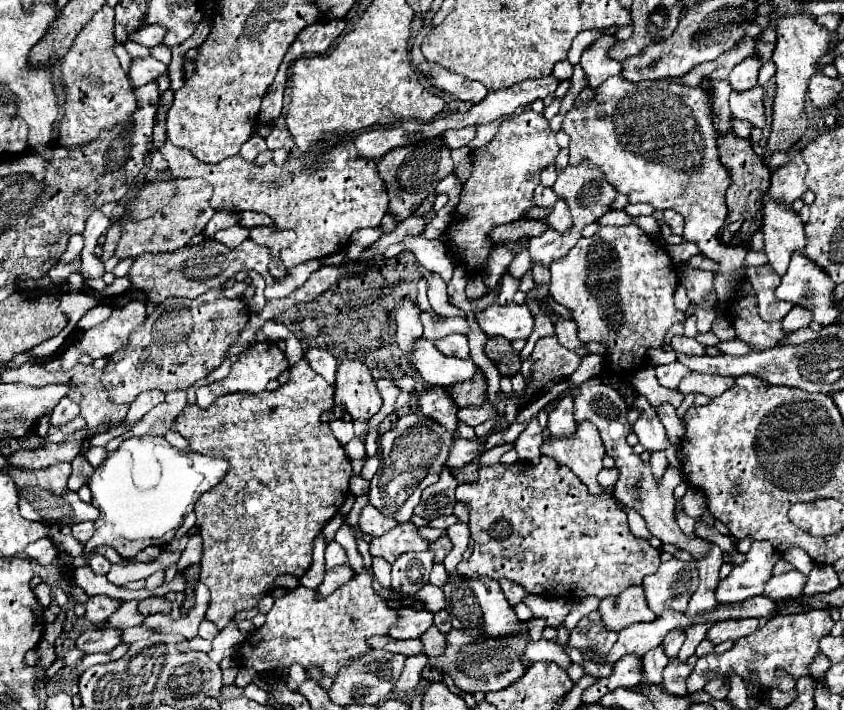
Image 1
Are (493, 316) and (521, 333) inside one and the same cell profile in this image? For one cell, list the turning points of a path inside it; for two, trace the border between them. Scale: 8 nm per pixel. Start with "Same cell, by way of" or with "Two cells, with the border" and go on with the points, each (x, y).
Same cell, by way of (517, 335)

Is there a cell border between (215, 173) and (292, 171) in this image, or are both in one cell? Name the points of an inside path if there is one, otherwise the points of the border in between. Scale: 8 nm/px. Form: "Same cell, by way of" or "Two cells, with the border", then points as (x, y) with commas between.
Same cell, by way of (254, 188)

